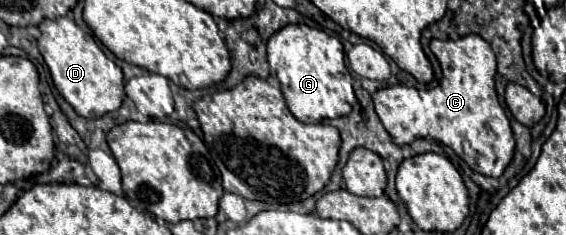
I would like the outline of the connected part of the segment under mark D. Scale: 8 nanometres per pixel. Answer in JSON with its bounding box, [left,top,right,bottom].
[39,17,125,119]

